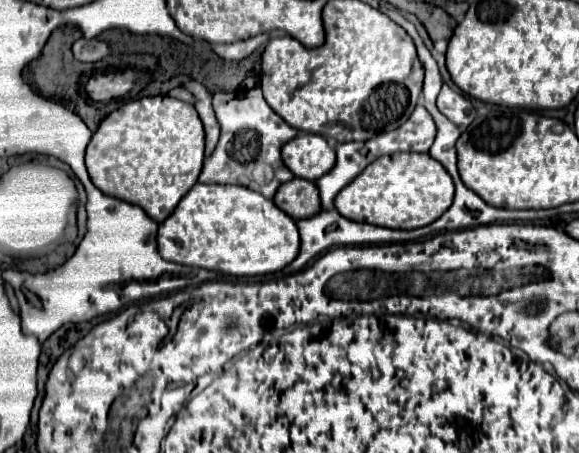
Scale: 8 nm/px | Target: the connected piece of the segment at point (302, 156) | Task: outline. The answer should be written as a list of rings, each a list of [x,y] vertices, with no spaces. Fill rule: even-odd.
[[[301,134],[281,148],[285,166],[297,176],[315,182],[335,166],[335,152],[319,134]]]

